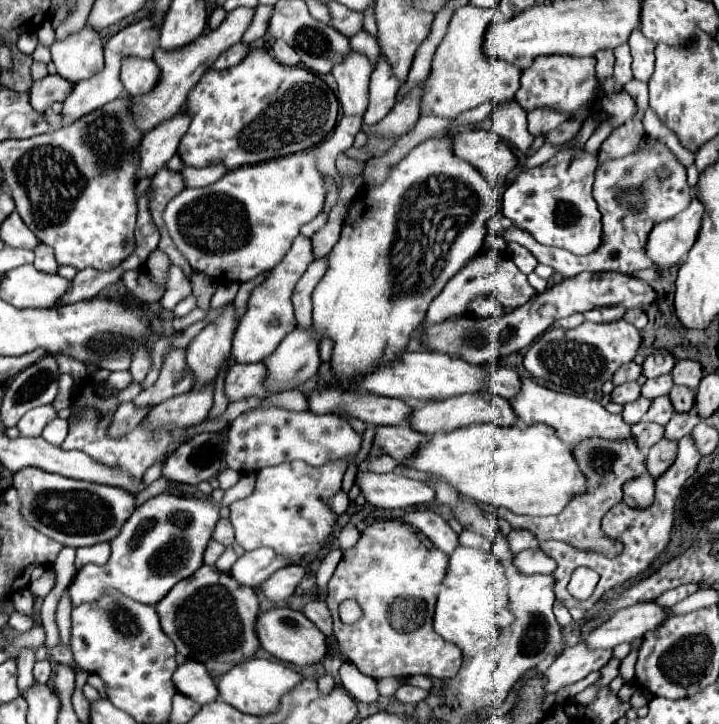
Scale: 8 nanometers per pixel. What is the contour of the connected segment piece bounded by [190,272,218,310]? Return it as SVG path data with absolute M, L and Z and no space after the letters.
M192 272L190 282L192 282L192 294L198 298L198 308L208 310L210 308L210 298L214 296L218 286L212 284L212 280L208 280L208 276L198 274L198 272Z

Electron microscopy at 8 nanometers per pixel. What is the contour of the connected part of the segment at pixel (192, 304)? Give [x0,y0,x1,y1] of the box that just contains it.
[174,294,196,316]

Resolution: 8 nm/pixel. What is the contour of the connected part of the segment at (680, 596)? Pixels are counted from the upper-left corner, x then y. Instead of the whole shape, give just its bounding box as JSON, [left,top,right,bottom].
[656,584,698,608]

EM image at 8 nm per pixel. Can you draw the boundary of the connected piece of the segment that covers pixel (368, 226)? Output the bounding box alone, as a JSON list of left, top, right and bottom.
[312,136,500,382]

